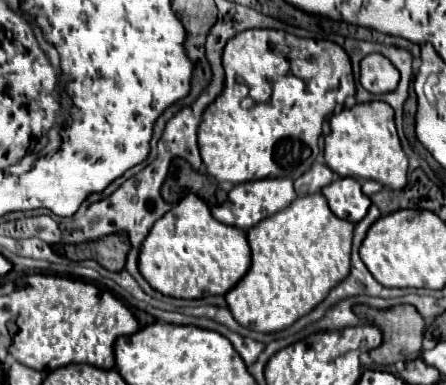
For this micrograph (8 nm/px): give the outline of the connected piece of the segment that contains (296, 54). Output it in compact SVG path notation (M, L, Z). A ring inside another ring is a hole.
M245 30L231 38L227 42L223 52L223 68L225 68L225 90L223 94L205 110L203 114L203 126L199 126L199 150L203 164L207 166L207 174L213 176L219 182L231 182L231 184L243 184L251 180L263 180L263 178L299 178L303 176L313 164L319 154L319 136L321 136L321 124L327 114L335 110L335 106L343 106L349 96L355 96L355 78L351 70L351 60L347 58L347 52L329 40L313 40L313 38L297 38L287 32L277 30Z

